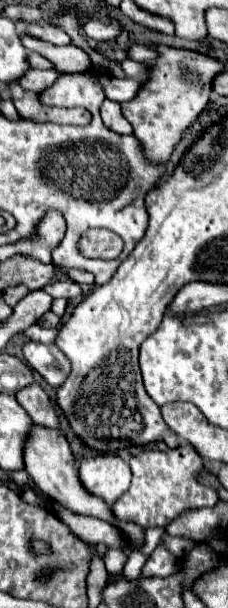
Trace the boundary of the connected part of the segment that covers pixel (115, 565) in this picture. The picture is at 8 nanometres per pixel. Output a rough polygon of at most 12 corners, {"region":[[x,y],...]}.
{"region":[[108,547],[105,567],[110,575],[123,571],[127,554]]}

